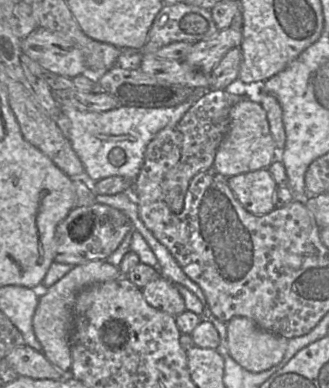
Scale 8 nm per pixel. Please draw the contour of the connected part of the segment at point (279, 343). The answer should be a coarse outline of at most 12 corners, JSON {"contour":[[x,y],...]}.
{"contour":[[246,317],[226,327],[229,354],[262,372],[283,359],[289,339]]}

